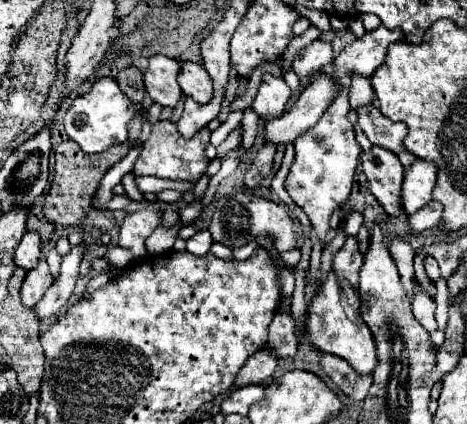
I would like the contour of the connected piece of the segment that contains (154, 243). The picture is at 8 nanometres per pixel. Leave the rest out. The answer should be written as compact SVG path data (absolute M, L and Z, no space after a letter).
M162 227L155 229L145 241L147 251L152 255L158 255L162 251L172 249L172 245L176 241L176 233L178 233L178 227L174 227L174 229L162 229Z

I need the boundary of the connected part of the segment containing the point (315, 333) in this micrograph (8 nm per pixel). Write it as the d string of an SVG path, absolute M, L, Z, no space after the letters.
M330 273L308 311L306 325L308 325L308 329L306 329L304 339L316 351L332 353L332 355L346 359L356 369L358 375L374 373L374 367L378 365L376 343L374 343L372 331L360 319L360 297L358 297L356 289L350 287L350 283L342 283L334 277L334 273Z

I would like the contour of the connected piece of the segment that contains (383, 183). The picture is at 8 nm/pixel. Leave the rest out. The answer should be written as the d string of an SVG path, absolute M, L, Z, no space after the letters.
M374 145L368 153L362 153L362 169L368 177L370 191L386 209L386 213L390 217L406 215L402 211L404 167L398 157L392 151Z

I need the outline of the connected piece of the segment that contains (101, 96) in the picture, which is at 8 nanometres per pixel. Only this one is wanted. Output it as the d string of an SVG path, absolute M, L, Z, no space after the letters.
M100 77L92 85L92 89L72 101L72 105L66 111L64 117L64 129L72 141L80 145L84 153L102 153L110 149L112 145L124 143L128 139L128 125L140 111L138 105L134 105L118 87L116 79L112 77Z

